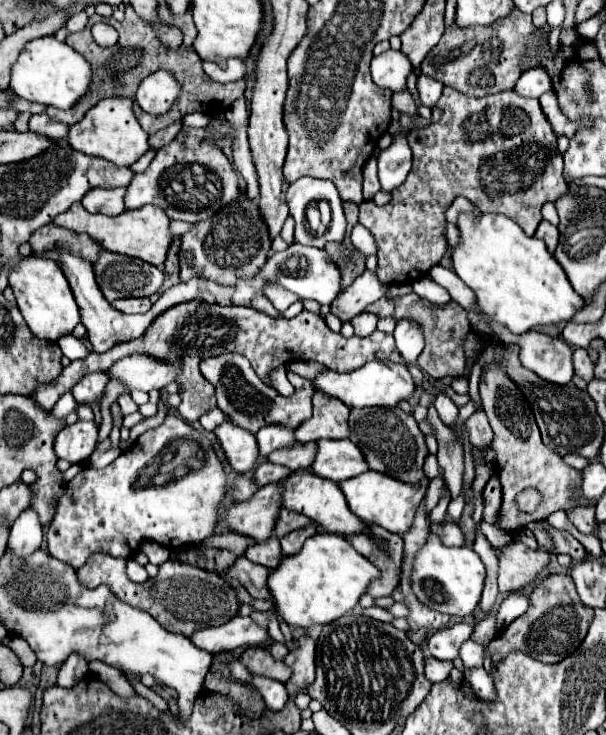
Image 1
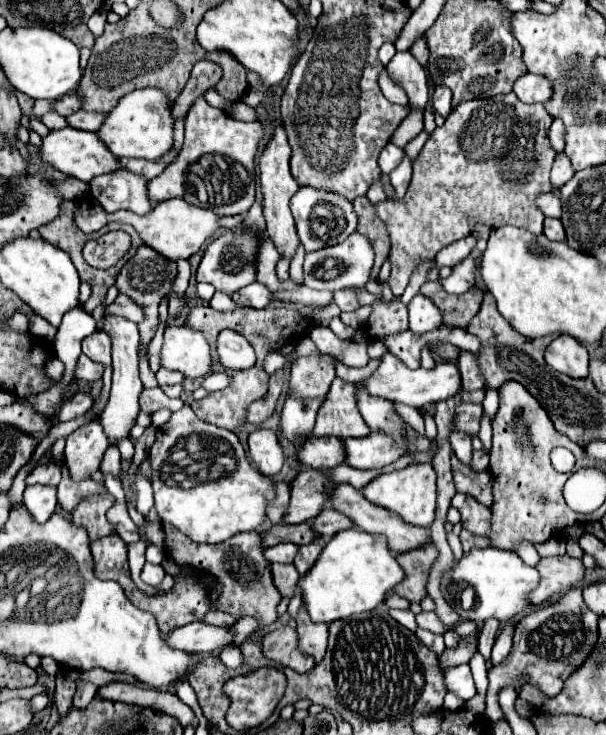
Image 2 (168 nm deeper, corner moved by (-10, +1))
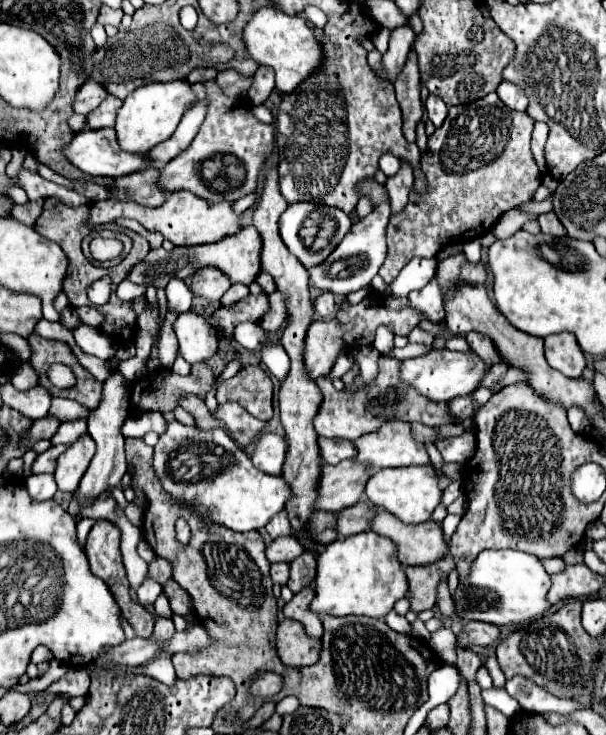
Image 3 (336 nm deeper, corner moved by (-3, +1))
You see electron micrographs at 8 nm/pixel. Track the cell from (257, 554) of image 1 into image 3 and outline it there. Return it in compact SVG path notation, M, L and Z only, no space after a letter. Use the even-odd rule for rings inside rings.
M293 534L277 538L273 540L273 544L267 546L269 562L293 562L303 552L305 552L305 546Z

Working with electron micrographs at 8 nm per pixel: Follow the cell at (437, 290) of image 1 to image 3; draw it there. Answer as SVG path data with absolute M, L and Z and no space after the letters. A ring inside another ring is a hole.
M473 238L473 242L463 244L463 252L465 252L469 262L473 262L473 264L479 262L479 258L481 258L481 238Z

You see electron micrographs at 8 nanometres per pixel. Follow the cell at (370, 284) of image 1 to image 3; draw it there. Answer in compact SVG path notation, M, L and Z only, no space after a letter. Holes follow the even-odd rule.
M331 292L319 294L319 298L315 298L315 302L313 302L313 308L315 308L315 312L317 312L321 318L327 318L329 314L333 314L333 310L335 310L333 294L331 294Z

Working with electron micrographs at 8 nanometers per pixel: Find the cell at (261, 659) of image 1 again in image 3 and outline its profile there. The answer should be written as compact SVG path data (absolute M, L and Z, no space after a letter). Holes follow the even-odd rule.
M285 618L277 630L277 652L287 666L309 666L319 660L321 640L309 638L305 628L301 628L301 622Z

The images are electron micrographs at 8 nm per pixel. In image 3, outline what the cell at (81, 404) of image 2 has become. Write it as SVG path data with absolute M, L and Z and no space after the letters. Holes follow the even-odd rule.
M39 418L39 420L33 420L33 426L29 430L25 430L25 448L31 450L33 444L37 440L43 440L43 438L51 438L59 428L59 422L57 418Z

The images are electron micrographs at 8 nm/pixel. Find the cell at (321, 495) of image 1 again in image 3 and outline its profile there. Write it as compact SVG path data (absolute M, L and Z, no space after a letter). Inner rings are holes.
M379 510L371 528L373 532L391 538L397 544L397 556L403 566L425 566L445 558L449 552L443 528L433 520L413 526L397 520L387 510Z

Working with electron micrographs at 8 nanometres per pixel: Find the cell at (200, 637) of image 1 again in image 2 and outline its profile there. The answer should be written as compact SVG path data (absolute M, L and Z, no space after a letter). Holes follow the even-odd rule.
M192 622L180 626L166 636L168 644L178 650L188 650L192 654L208 654L234 644L234 628L212 626L206 622Z

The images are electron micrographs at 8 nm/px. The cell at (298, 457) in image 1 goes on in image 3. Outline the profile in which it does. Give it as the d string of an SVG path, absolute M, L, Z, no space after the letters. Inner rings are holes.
M319 438L319 448L325 464L337 464L341 460L357 456L353 442L345 442L343 438Z

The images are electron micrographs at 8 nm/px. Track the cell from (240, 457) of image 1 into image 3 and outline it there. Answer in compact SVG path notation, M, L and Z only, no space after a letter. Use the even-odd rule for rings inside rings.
M261 434L257 444L255 444L255 452L253 452L253 464L267 472L267 474L281 474L283 462L285 462L285 438L277 436L277 434Z

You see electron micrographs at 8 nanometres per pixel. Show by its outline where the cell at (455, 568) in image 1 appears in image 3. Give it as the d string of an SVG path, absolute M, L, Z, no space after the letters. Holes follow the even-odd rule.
M483 550L473 562L471 572L465 580L469 584L459 584L459 592L455 592L455 600L459 606L457 614L465 620L481 620L497 626L525 624L543 616L551 608L551 604L547 602L551 578L539 558L527 552Z

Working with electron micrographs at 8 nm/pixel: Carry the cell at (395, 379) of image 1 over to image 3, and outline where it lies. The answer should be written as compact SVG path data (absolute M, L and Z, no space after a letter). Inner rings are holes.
M447 348L431 350L429 354L413 360L405 360L401 366L401 380L415 386L423 396L435 402L449 402L457 396L467 396L481 386L483 376L489 372L491 364L481 360L471 348L467 352L453 352Z

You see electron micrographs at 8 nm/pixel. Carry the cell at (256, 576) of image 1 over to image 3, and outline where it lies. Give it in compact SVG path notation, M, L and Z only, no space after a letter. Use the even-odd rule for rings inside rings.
M271 564L271 578L275 584L287 584L289 564Z

